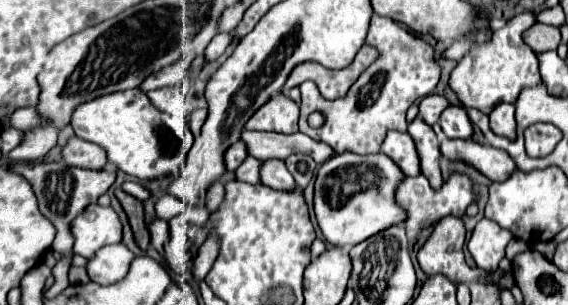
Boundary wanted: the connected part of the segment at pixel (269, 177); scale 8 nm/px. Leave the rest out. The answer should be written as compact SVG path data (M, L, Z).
M277 158L263 160L261 170L259 170L259 176L261 176L261 182L265 186L271 186L271 188L279 188L279 190L297 188L295 180L291 180L291 174L285 168L285 162L283 160L277 160Z

